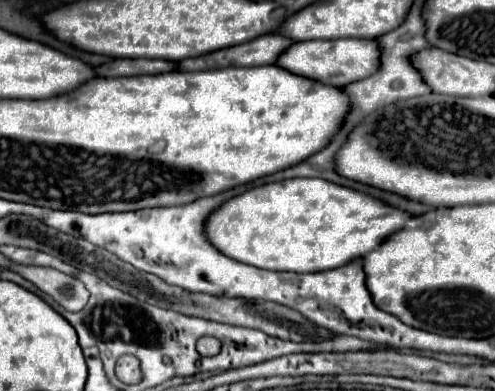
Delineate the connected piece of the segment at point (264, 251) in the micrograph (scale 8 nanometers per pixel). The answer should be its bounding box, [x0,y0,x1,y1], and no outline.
[205,179,411,273]

